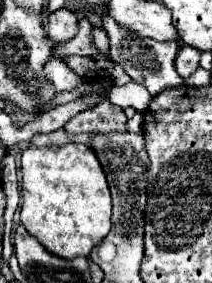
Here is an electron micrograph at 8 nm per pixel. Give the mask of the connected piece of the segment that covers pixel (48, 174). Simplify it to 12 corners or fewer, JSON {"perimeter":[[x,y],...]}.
{"perimeter":[[90,146],[22,152],[22,224],[88,256],[110,232]]}

